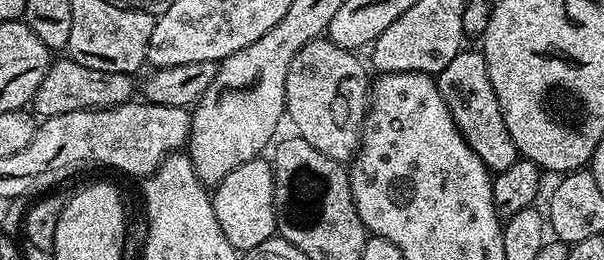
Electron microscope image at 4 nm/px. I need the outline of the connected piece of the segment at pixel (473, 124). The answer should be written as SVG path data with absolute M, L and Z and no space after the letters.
M461 49L435 76L438 89L442 93L442 101L450 109L462 137L478 153L480 160L487 165L489 172L499 173L510 169L518 158L514 141L510 137L510 129L506 129L506 121L502 117L502 109L498 105L498 97L494 93L494 85L490 85L490 73L486 65L483 50L468 51Z

